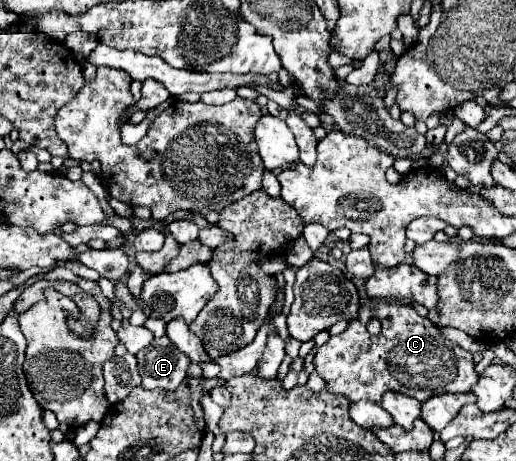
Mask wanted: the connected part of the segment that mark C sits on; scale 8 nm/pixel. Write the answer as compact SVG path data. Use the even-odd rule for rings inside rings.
M371 298L361 300L359 320L351 322L343 334L331 336L317 350L313 364L315 364L315 372L325 380L327 390L331 390L331 394L343 394L349 402L367 400L379 404L381 396L389 390L425 402L427 398L445 392L469 392L471 386L475 386L475 382L479 380L471 352L449 342L435 324L431 324L427 318L421 318L411 306L389 306L389 302L375 302ZM373 318L381 322L381 332L377 336L371 336L367 332L367 324Z

